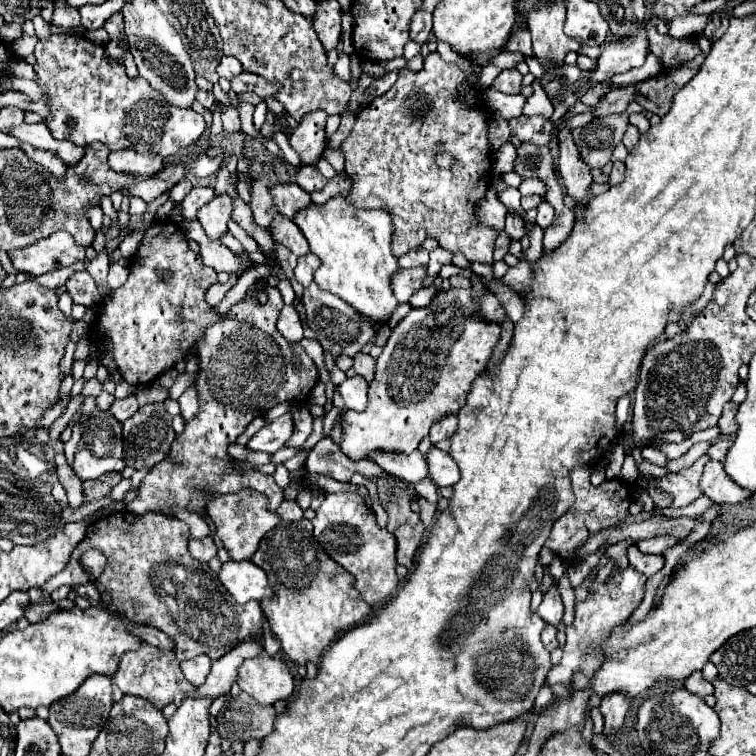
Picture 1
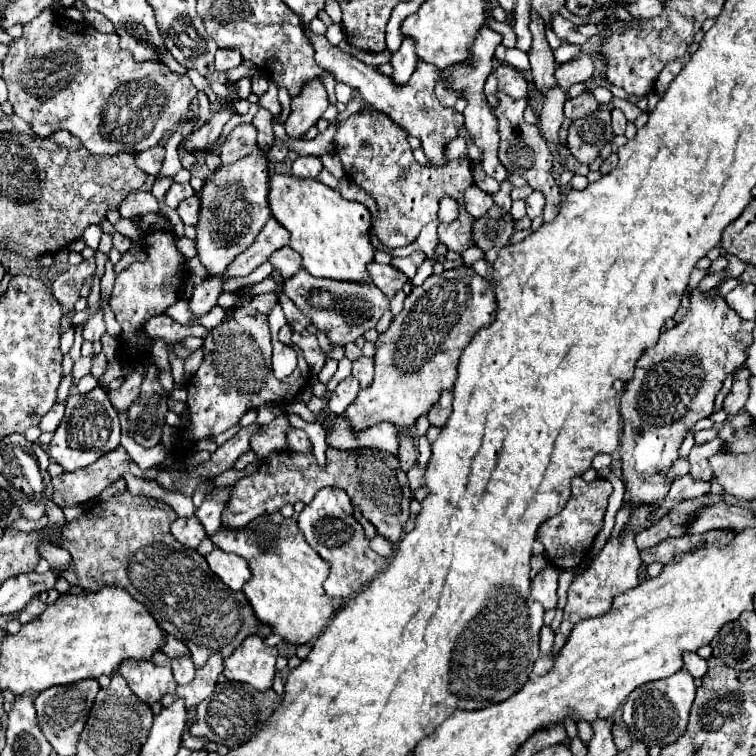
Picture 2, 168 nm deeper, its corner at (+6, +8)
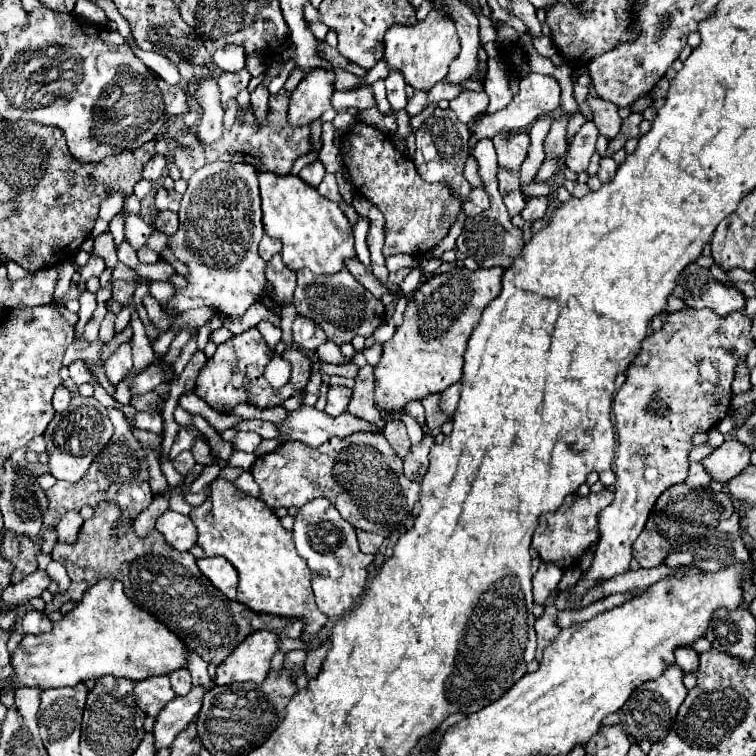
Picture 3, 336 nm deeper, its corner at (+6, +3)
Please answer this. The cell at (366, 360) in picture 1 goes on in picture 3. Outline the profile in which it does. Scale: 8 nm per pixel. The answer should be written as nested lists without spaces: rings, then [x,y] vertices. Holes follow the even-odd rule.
[[[364,366],[358,370],[354,394],[346,412],[360,420],[376,424],[376,428],[380,430],[386,426],[384,414],[376,408],[376,400],[374,400],[374,368],[372,366]]]

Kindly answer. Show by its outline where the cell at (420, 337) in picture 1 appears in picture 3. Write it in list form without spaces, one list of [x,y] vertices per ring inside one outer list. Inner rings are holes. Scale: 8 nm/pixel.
[[[462,266],[426,280],[408,300],[404,322],[384,344],[384,354],[376,370],[376,404],[382,412],[400,412],[406,402],[422,400],[432,392],[456,384],[462,378],[464,350],[470,332],[478,324],[482,310],[502,290],[502,268],[478,268],[470,272]]]

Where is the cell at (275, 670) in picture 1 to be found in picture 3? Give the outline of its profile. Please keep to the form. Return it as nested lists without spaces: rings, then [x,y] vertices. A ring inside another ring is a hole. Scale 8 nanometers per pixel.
[[[260,630],[252,632],[224,664],[218,664],[214,684],[232,684],[232,682],[256,682],[260,684],[270,670],[272,654],[278,652],[280,638],[276,632]]]

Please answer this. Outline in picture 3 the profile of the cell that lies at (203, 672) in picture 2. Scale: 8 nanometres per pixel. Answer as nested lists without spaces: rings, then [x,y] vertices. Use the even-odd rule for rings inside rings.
[[[192,688],[186,696],[176,696],[172,702],[166,704],[166,708],[158,714],[154,724],[154,748],[160,750],[164,746],[170,746],[172,740],[182,732],[192,718],[202,708],[204,688]]]

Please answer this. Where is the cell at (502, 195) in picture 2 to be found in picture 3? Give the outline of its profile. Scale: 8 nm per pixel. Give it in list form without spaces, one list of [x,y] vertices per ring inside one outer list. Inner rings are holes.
[[[498,166],[498,190],[502,196],[506,196],[512,190],[518,190],[518,174],[516,172],[508,172],[508,168],[500,168]]]

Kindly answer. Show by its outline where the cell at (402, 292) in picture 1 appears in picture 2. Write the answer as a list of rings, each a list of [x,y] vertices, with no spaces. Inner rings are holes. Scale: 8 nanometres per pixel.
[[[370,263],[370,265],[368,265],[368,273],[370,273],[374,285],[380,287],[382,293],[384,293],[388,299],[392,299],[392,297],[396,295],[396,291],[400,291],[402,285],[408,281],[408,277],[406,277],[402,271],[398,271],[396,267],[392,267],[392,265]]]

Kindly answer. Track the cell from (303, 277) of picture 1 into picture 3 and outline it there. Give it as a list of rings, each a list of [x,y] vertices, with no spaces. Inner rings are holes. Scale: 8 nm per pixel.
[[[280,254],[272,256],[272,260],[268,262],[266,280],[272,284],[272,288],[274,288],[272,298],[280,306],[292,304],[292,292],[296,288],[296,272],[286,268],[286,264],[282,264],[282,256]]]

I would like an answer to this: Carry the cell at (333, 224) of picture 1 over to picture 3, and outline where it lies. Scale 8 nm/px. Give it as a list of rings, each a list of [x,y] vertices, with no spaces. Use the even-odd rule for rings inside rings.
[[[260,172],[258,182],[260,182],[260,198],[262,198],[264,232],[282,242],[282,260],[290,270],[310,268],[314,274],[336,274],[344,268],[346,258],[356,256],[352,228],[348,224],[346,214],[340,210],[340,206],[336,202],[320,196],[316,188],[308,186],[298,176],[292,176],[292,174],[276,176],[272,172]]]

